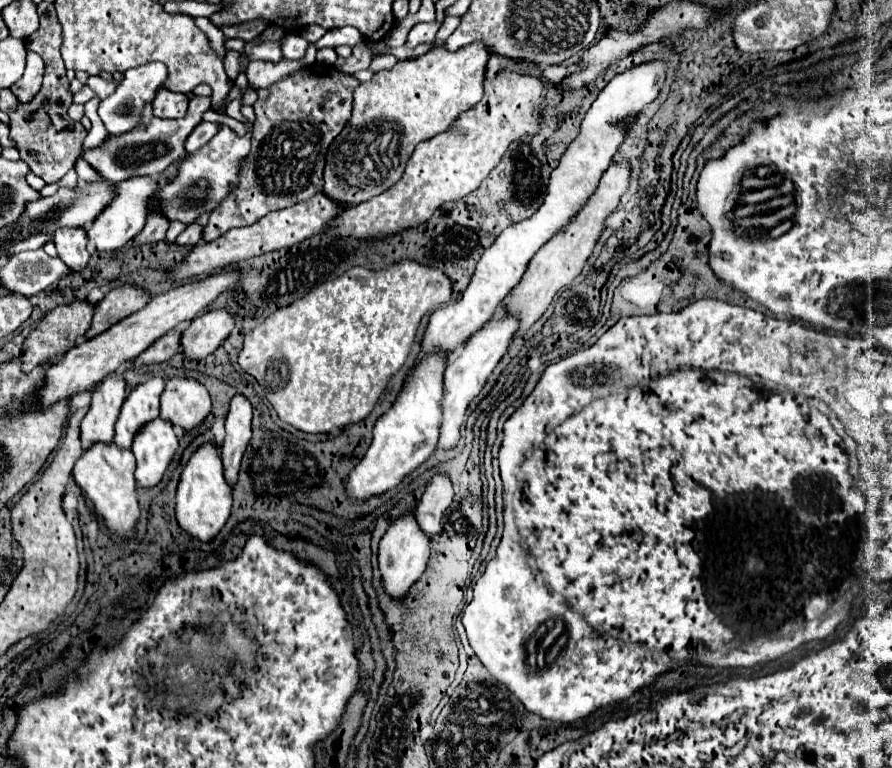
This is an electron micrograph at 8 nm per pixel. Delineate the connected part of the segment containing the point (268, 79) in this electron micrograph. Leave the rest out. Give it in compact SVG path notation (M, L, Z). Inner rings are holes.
M310 44L306 50L306 56L304 60L286 60L282 58L278 64L272 64L272 62L250 62L248 68L246 68L246 78L248 78L248 84L254 88L254 90L260 90L260 88L266 88L270 84L274 84L276 80L282 80L288 72L292 70L300 70L308 64L314 64L316 62L316 46Z

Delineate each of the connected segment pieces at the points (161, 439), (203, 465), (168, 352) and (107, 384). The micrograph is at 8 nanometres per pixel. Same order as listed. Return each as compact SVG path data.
M162 418L148 422L132 444L132 454L136 458L138 486L154 488L156 484L160 484L176 450L178 450L178 438L172 426Z
M206 444L198 448L182 472L182 480L176 492L176 520L180 528L200 542L212 542L222 526L226 524L232 508L232 488L224 480L222 460L218 458L218 448Z
M172 332L170 336L164 334L164 336L158 338L150 348L146 348L146 350L132 362L130 368L138 370L138 368L148 366L148 364L166 362L166 360L170 360L178 350L180 350L180 332Z
M120 372L114 376L108 376L92 392L90 412L84 416L80 424L82 450L88 450L96 442L112 444L114 424L124 398L126 398L126 382Z

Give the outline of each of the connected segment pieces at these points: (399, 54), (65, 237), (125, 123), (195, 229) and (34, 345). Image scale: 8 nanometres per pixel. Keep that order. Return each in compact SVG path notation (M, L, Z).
M432 42L432 44L420 44L420 46L416 46L416 48L406 48L406 46L402 46L402 48L390 48L390 50L394 50L394 56L396 56L398 60L412 60L412 58L418 58L418 56L426 54L426 52L432 50L434 46L436 46L436 42Z
M60 228L54 234L54 244L60 260L70 268L70 272L82 272L88 266L90 254L86 250L84 228Z
M148 62L148 64L136 66L132 70L126 70L122 82L116 88L116 92L110 94L108 98L100 100L100 106L98 106L98 116L104 122L108 134L118 136L118 134L134 130L142 120L144 104L148 104L148 102L152 102L156 98L156 92L158 92L160 84L166 80L166 76L168 76L168 70L160 62Z
M194 222L194 224L190 224L190 226L174 240L174 244L192 248L192 246L196 246L200 240L202 240L202 226L198 226L198 224Z
M72 302L70 306L58 306L52 312L48 312L22 344L24 372L28 374L32 368L54 360L54 358L66 354L72 346L78 346L80 342L84 342L84 334L88 330L92 316L94 316L94 306L90 306L88 302Z

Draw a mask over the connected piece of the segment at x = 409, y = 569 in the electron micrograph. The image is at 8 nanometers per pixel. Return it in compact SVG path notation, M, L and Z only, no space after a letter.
M406 514L400 520L392 522L388 532L380 540L380 550L378 550L378 568L380 568L380 582L384 592L392 600L402 602L408 596L412 584L422 576L428 556L430 556L430 540L420 530L414 514Z

